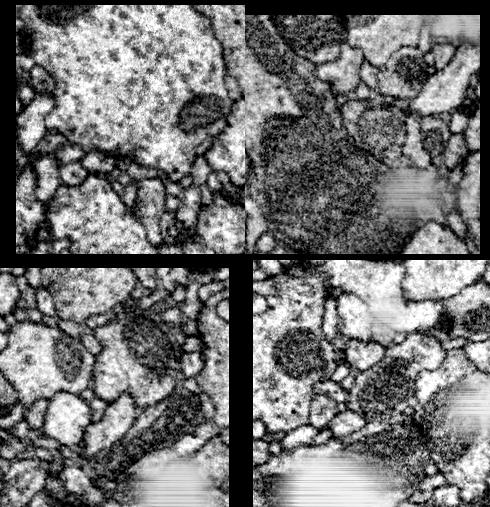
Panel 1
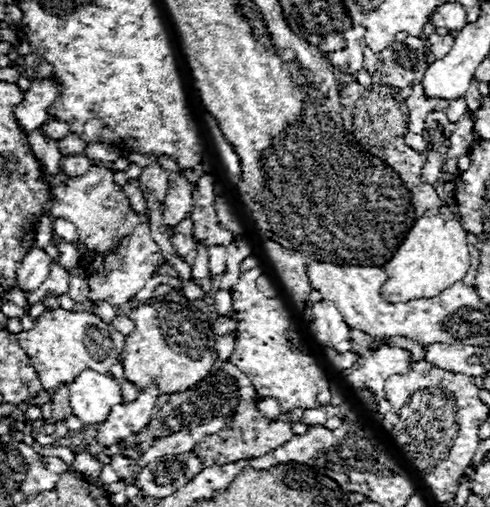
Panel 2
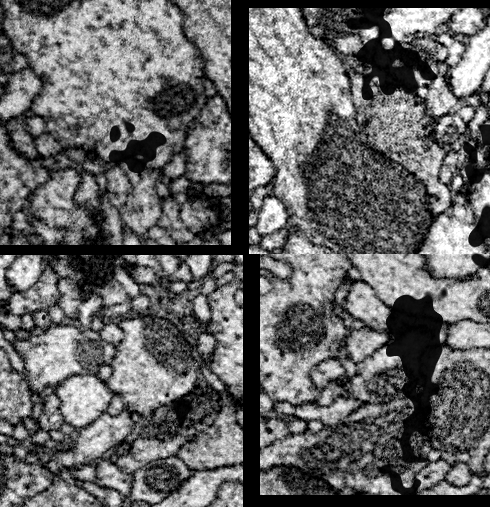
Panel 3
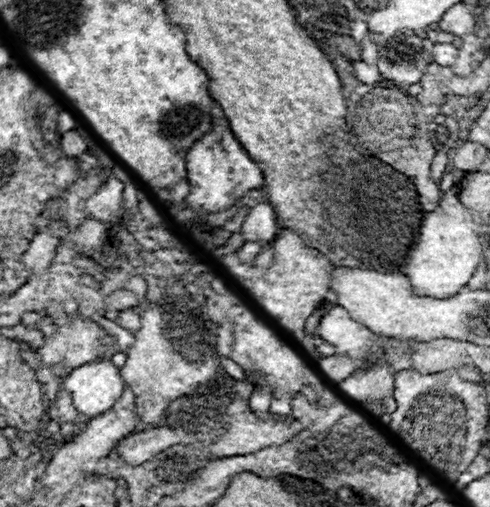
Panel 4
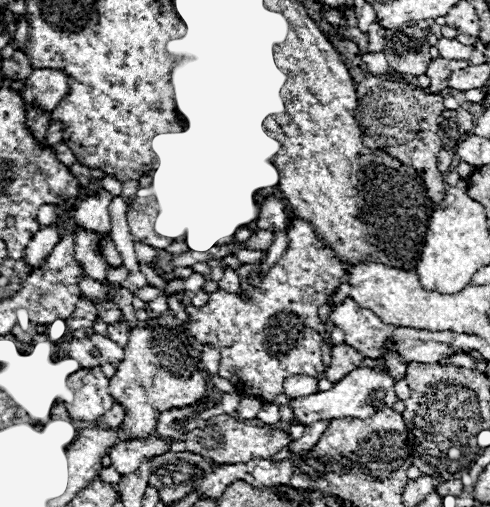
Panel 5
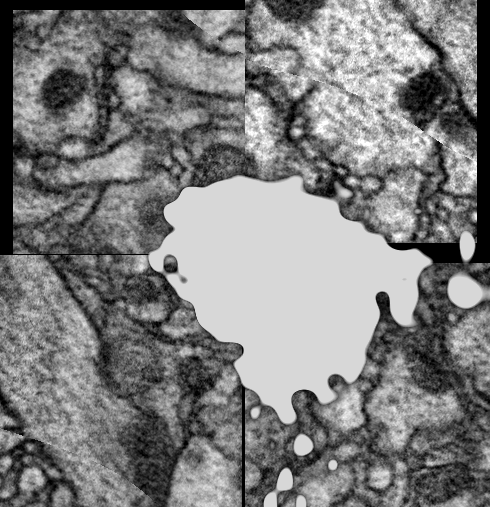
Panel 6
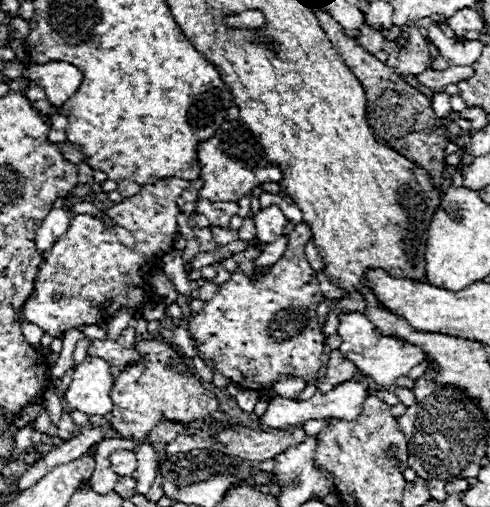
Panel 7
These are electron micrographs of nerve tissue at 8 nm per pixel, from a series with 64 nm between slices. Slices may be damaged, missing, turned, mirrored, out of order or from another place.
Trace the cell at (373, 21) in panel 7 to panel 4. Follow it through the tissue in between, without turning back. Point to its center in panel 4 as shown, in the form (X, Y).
(369, 48)

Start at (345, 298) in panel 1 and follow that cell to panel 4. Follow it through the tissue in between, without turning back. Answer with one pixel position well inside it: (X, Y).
(352, 340)

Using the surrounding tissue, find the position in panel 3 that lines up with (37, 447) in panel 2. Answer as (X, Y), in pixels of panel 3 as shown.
(27, 452)

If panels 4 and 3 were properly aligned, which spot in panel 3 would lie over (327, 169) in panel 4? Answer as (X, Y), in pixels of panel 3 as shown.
(338, 170)

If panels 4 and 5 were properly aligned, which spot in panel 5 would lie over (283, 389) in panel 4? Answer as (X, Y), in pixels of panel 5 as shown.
(270, 402)

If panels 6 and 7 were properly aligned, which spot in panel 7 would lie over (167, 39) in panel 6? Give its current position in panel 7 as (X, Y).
(389, 277)

